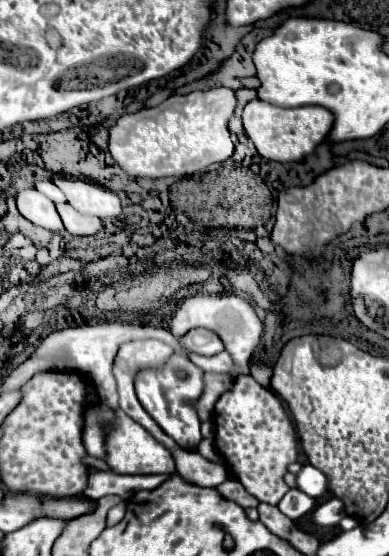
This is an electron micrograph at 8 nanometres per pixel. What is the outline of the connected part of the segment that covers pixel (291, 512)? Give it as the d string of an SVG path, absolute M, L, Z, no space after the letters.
M289 489L287 493L285 493L285 497L279 501L279 511L283 513L283 515L287 515L291 521L297 521L297 519L301 519L305 513L309 513L311 509L313 509L313 505L315 505L315 501L309 497L309 495L305 495L305 493L301 493L301 491L297 491L297 489Z

